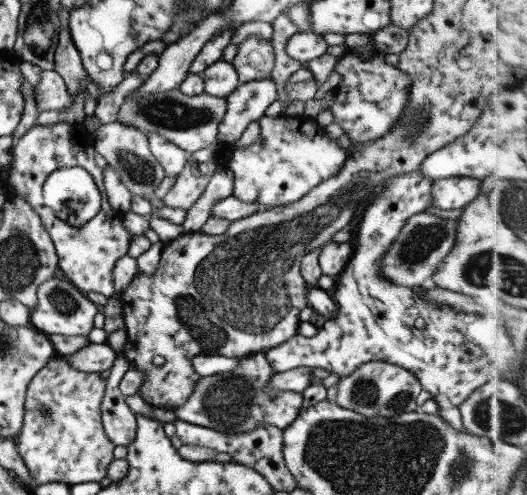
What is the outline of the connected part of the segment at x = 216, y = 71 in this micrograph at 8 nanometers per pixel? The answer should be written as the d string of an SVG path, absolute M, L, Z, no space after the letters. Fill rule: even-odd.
M220 60L214 62L201 75L204 80L204 93L210 96L224 98L234 93L240 85L239 77L233 64Z

